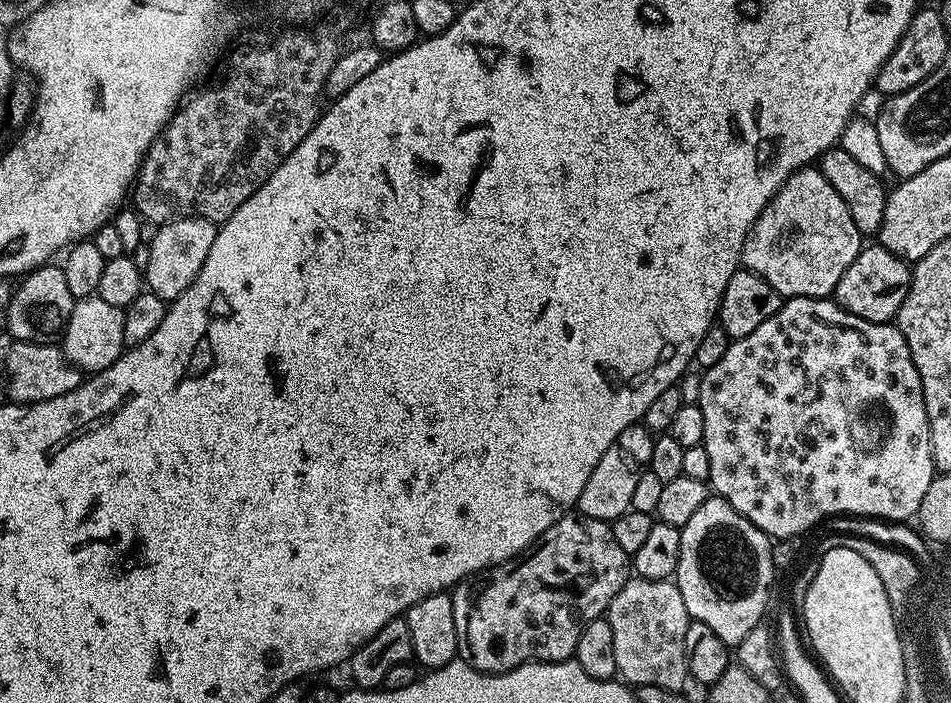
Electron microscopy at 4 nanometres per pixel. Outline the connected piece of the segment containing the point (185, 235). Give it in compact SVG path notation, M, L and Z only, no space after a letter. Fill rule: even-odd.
M182 216L168 221L166 224L159 225L153 231L156 233L153 234L152 241L150 241L151 236L147 241L148 261L143 261L142 264L147 291L158 294L158 298L162 298L165 302L177 300L182 294L182 290L186 290L186 286L190 286L190 282L194 282L198 270L202 270L202 262L206 262L206 254L210 254L210 246L214 246L216 229L217 225L213 224L211 220L198 218L197 216Z

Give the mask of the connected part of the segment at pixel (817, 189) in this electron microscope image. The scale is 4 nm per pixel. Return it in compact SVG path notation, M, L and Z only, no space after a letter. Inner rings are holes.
M804 166L799 170L793 171L791 175L783 181L782 193L784 192L784 229L779 232L778 229L760 228L754 234L749 235L742 245L742 264L749 272L756 272L766 282L770 282L770 286L774 286L776 293L782 298L791 298L793 296L818 296L828 298L835 293L838 286L838 278L842 278L842 274L846 272L846 266L850 266L850 262L854 262L854 258L858 258L862 247L862 233L858 230L858 226L854 226L854 218L850 218L850 210L846 210L846 202L842 202L842 198L838 194L838 190L834 190L834 186L830 186L830 182L820 173L819 167Z

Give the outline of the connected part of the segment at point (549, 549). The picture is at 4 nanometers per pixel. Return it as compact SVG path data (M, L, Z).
M579 514L566 515L514 559L485 568L451 589L459 659L485 674L509 672L533 662L573 659L584 627L607 613L614 594L629 578L630 557L614 539L611 523Z

